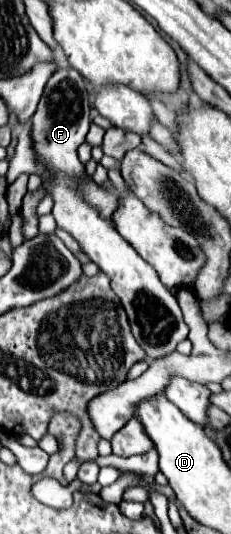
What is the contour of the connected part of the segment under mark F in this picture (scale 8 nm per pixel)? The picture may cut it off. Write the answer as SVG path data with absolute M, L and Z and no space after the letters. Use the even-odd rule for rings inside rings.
M59 68L47 82L45 92L41 96L39 108L33 122L33 144L39 154L41 164L53 174L53 182L43 178L49 194L55 198L53 216L57 226L73 234L73 238L81 244L83 252L109 276L113 292L119 296L133 330L135 340L145 350L147 358L163 358L175 352L177 344L187 338L189 328L183 320L181 308L175 296L159 282L155 270L143 262L143 258L135 252L135 248L121 238L121 234L99 216L95 208L91 208L83 196L81 186L85 182L85 166L79 162L77 148L85 142L85 136L91 126L91 106L85 78L75 68ZM79 90L79 92L77 92ZM79 94L79 96L77 96Z

